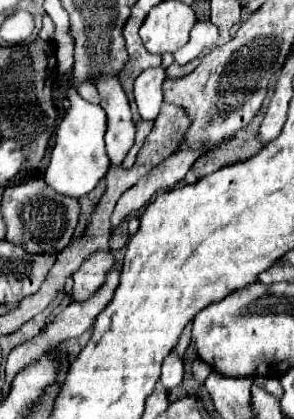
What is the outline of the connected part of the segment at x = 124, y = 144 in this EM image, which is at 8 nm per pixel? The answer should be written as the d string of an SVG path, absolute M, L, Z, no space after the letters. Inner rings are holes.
M117 76L113 78L101 78L97 82L97 90L101 96L101 108L107 114L107 132L105 132L105 146L111 164L121 164L125 154L129 152L129 146L133 146L133 120L131 110L125 92L121 90L121 84L117 82Z

